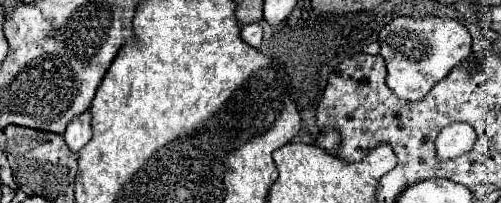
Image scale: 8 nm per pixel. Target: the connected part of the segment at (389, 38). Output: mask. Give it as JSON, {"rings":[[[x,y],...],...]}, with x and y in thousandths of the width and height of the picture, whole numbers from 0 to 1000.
{"rings":[[[798,79],[770,118],[758,158],[758,266],[770,296],[774,433],[806,493],[842,493],[866,414],[898,365],[942,256],[942,187],[934,138],[890,79],[818,89]]]}

